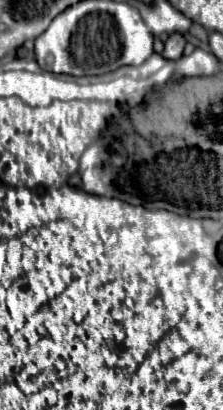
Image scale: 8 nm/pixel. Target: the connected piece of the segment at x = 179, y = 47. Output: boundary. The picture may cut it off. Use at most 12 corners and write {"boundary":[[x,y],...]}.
{"boundary":[[179,33],[165,41],[163,57],[177,61],[183,55],[185,39]]}

